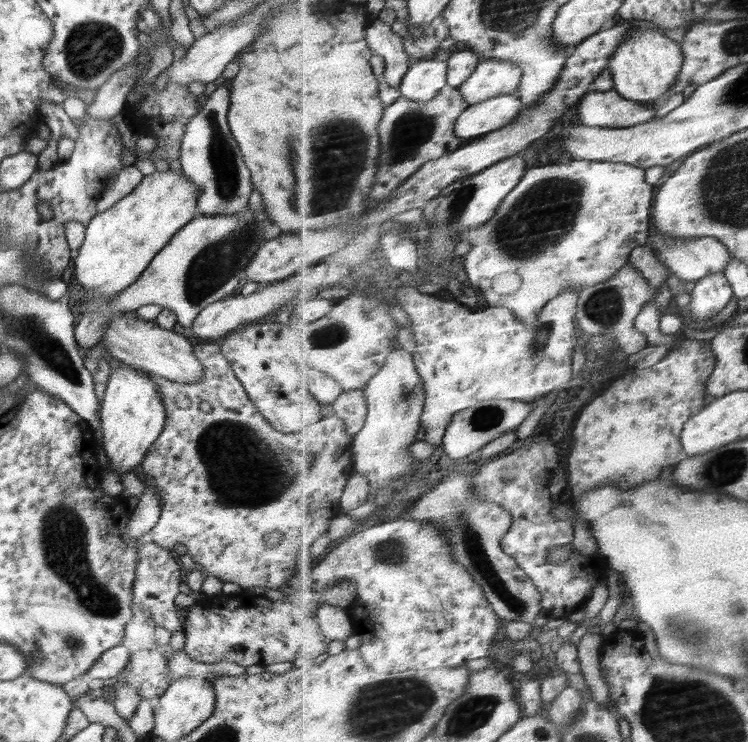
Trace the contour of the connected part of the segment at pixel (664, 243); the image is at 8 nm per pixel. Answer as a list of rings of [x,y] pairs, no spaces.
[[[654,232],[652,237],[656,249],[660,251],[661,262],[665,262],[684,282],[699,281],[710,274],[725,272],[732,262],[730,248],[713,236],[674,241]]]

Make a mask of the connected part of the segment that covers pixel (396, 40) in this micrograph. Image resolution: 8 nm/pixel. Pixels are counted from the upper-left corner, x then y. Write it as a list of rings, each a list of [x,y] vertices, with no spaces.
[[[377,18],[368,26],[368,44],[374,53],[385,58],[384,80],[394,88],[400,88],[415,60],[410,56],[404,38],[394,33],[392,25]]]

